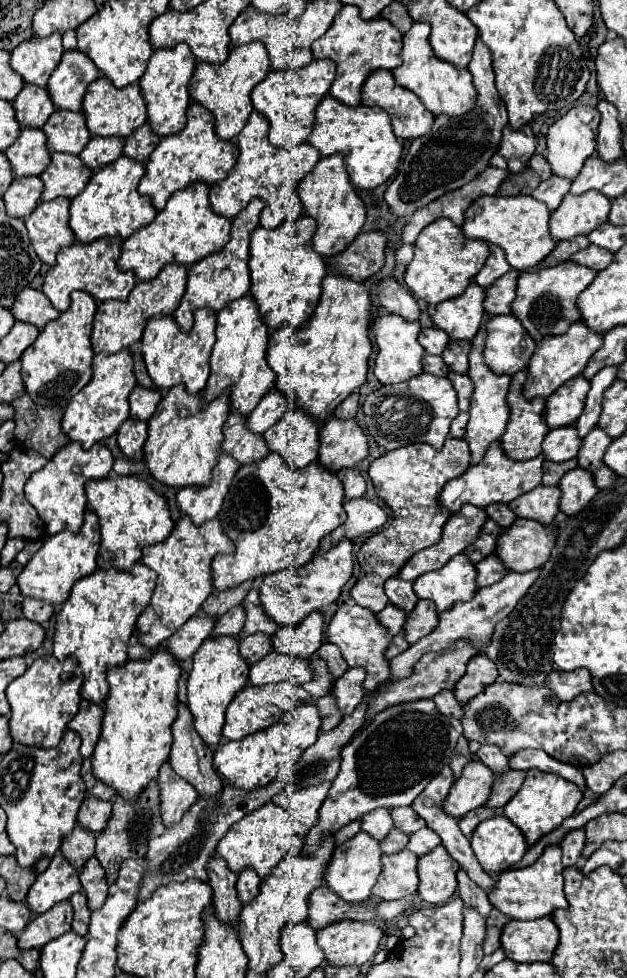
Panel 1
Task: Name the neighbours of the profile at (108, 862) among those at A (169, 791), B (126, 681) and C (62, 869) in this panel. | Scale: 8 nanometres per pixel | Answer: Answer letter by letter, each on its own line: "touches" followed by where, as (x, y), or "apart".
A: touches (158, 804)
B: touches (138, 797)
C: apart

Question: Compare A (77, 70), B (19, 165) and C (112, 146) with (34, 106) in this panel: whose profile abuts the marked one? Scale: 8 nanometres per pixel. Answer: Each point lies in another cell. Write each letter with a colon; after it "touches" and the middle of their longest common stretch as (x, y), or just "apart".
A: touches (50, 98)
B: touches (31, 127)
C: apart

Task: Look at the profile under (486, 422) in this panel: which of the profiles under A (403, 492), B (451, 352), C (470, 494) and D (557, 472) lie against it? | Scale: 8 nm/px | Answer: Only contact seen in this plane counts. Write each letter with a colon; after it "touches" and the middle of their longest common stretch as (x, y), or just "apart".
A: touches (469, 450)
B: touches (467, 358)
C: touches (484, 453)
D: apart

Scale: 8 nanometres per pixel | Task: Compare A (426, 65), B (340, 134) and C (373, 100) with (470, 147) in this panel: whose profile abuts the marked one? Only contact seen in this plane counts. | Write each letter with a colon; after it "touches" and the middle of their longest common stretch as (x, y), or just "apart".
A: touches (475, 102)
B: touches (394, 173)
C: touches (427, 132)

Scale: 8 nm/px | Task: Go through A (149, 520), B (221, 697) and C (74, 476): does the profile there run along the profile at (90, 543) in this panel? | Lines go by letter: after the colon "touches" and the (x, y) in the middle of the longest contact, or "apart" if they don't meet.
A: touches (99, 535)
B: apart
C: touches (70, 529)

